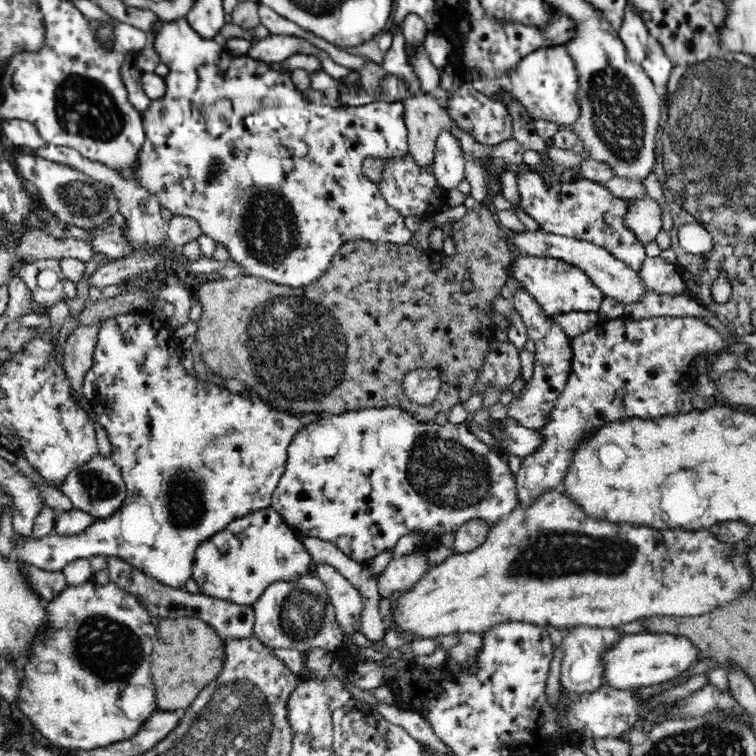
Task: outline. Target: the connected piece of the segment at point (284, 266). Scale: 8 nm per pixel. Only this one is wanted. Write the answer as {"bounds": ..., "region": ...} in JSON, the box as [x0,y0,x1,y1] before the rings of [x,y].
{"bounds":[111,19,412,288],"region":[[[185,19],[176,20],[174,22],[168,22],[166,26],[164,26],[164,30],[160,32],[159,35],[155,36],[153,40],[153,47],[158,51],[160,55],[161,61],[168,66],[168,74],[163,77],[163,85],[164,92],[162,96],[159,98],[151,99],[151,102],[148,106],[146,106],[146,110],[142,110],[142,122],[145,132],[144,142],[142,146],[135,151],[134,154],[134,162],[130,162],[130,166],[114,166],[111,167],[112,171],[116,171],[118,175],[122,175],[122,178],[126,179],[126,181],[130,181],[134,183],[134,185],[138,185],[138,188],[144,189],[146,193],[150,193],[150,196],[154,197],[155,200],[158,200],[158,204],[163,208],[168,208],[170,212],[174,215],[178,215],[181,217],[190,218],[190,220],[194,221],[194,224],[199,227],[201,234],[211,238],[216,242],[216,246],[222,246],[226,252],[228,252],[228,258],[230,262],[235,264],[236,267],[240,268],[241,274],[246,276],[253,276],[258,278],[266,279],[267,281],[282,284],[286,286],[290,286],[292,288],[301,287],[304,285],[309,285],[311,282],[317,281],[322,274],[325,273],[325,270],[328,270],[330,263],[333,262],[336,254],[340,252],[341,248],[348,244],[350,241],[358,241],[363,242],[363,244],[372,244],[372,245],[405,245],[410,243],[410,238],[412,238],[411,232],[404,225],[404,216],[402,213],[399,213],[398,210],[392,208],[383,197],[381,190],[379,189],[379,185],[377,183],[370,182],[370,179],[366,178],[366,175],[361,170],[361,164],[364,162],[366,157],[376,157],[380,159],[384,159],[385,161],[400,161],[401,158],[410,156],[409,154],[409,142],[408,135],[409,130],[406,124],[406,107],[403,103],[403,100],[400,101],[373,101],[370,104],[365,104],[364,106],[357,107],[332,107],[331,105],[318,106],[318,110],[312,110],[312,104],[306,104],[304,96],[295,88],[294,81],[291,79],[290,75],[286,73],[282,73],[280,71],[272,69],[267,62],[257,61],[253,58],[248,57],[248,55],[233,55],[228,52],[228,49],[224,47],[224,45],[220,42],[220,40],[204,40],[200,38],[200,36],[196,35],[192,31],[192,28],[185,22]]]}

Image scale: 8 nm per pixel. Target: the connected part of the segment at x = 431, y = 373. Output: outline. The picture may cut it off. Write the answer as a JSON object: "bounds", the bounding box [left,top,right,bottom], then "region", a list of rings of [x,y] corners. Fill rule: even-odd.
{"bounds":[402,368,439,406],"region":[[[416,368],[402,378],[402,391],[413,403],[430,406],[437,396],[439,383],[439,374],[436,370]]]}

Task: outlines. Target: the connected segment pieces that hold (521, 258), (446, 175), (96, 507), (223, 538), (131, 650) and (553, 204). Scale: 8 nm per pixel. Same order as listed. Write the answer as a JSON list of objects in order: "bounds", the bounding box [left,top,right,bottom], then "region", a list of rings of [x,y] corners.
[{"bounds":[509,253,606,317],"region":[[[520,253],[510,264],[509,275],[516,280],[516,292],[526,293],[538,305],[540,313],[546,317],[556,317],[557,314],[597,313],[600,314],[602,303],[606,296],[604,290],[590,278],[574,262],[566,262],[564,258],[553,256],[530,256]]]},{"bounds":[432,130,464,192],"region":[[[444,130],[437,140],[432,177],[438,189],[446,192],[457,188],[464,180],[464,155],[458,141]]]},{"bounds":[62,457,127,520],"region":[[[105,457],[95,458],[89,465],[74,470],[65,486],[66,488],[62,490],[62,493],[72,500],[73,509],[89,512],[99,520],[108,518],[111,514],[114,514],[114,511],[118,511],[127,498],[127,486],[124,477],[122,477],[122,470],[114,463],[114,460]]]},{"bounds":[193,508,314,606],"region":[[[270,508],[258,510],[257,513],[229,523],[224,530],[213,534],[198,546],[193,560],[193,579],[201,586],[203,594],[246,606],[252,606],[270,582],[294,579],[314,564],[302,543],[296,539],[294,530],[287,527]]]},{"bounds":[14,579,161,750],"region":[[[95,579],[82,584],[68,584],[64,590],[59,591],[54,598],[46,602],[42,612],[42,622],[38,622],[38,626],[31,632],[21,657],[18,672],[18,694],[14,698],[14,712],[16,715],[25,723],[28,729],[36,728],[46,740],[50,741],[54,748],[90,750],[132,736],[144,724],[144,720],[156,711],[154,683],[151,679],[150,665],[153,661],[153,646],[158,638],[161,619],[153,615],[152,611],[149,610],[148,603],[145,602],[144,598],[141,598],[140,594],[134,594],[132,590],[126,590],[125,587],[118,586],[117,583],[111,580],[108,584],[99,584]]]},{"bounds":[516,169,646,270],"region":[[[534,169],[522,170],[516,175],[518,200],[516,205],[528,213],[544,231],[584,239],[606,250],[632,270],[640,270],[646,253],[644,245],[623,226],[622,199],[615,197],[595,181],[576,177],[570,183],[557,183],[548,189]]]}]

